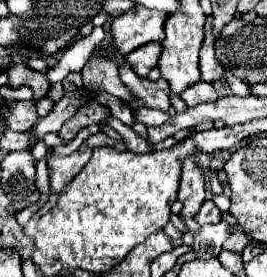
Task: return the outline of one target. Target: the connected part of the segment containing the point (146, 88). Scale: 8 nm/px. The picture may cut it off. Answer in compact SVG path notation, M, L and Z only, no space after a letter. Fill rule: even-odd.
M124 63L120 67L120 79L122 83L134 93L134 103L130 103L132 111L138 107L150 107L150 109L160 109L160 111L168 111L170 109L170 87L166 79L158 79L158 81L150 81L150 79L142 79L138 75L134 75L134 71L128 67L128 63Z

